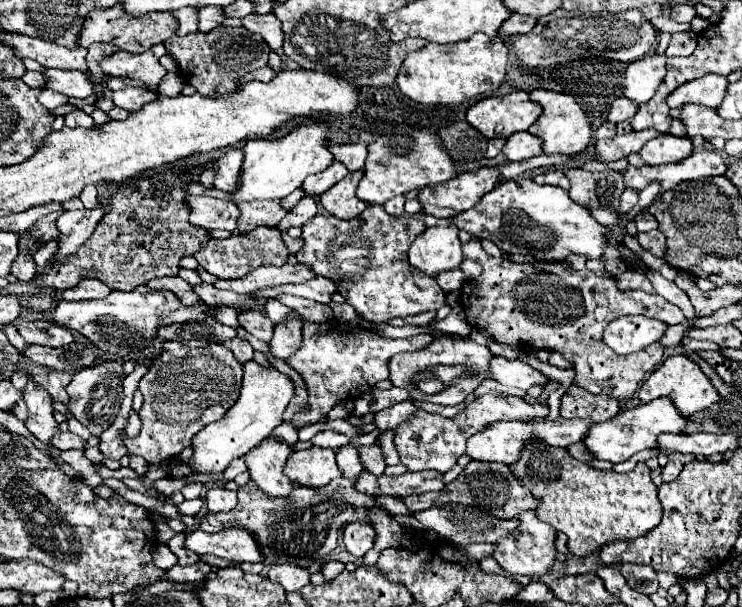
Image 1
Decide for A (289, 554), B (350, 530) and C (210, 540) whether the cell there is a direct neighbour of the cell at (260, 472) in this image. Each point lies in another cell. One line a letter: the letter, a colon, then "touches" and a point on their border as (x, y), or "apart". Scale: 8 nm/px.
A: touches (269, 497)
B: apart
C: apart

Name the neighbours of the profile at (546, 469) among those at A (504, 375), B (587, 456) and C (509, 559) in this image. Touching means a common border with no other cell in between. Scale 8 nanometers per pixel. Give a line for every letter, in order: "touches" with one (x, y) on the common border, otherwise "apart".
A: apart
B: touches (576, 458)
C: touches (544, 522)

